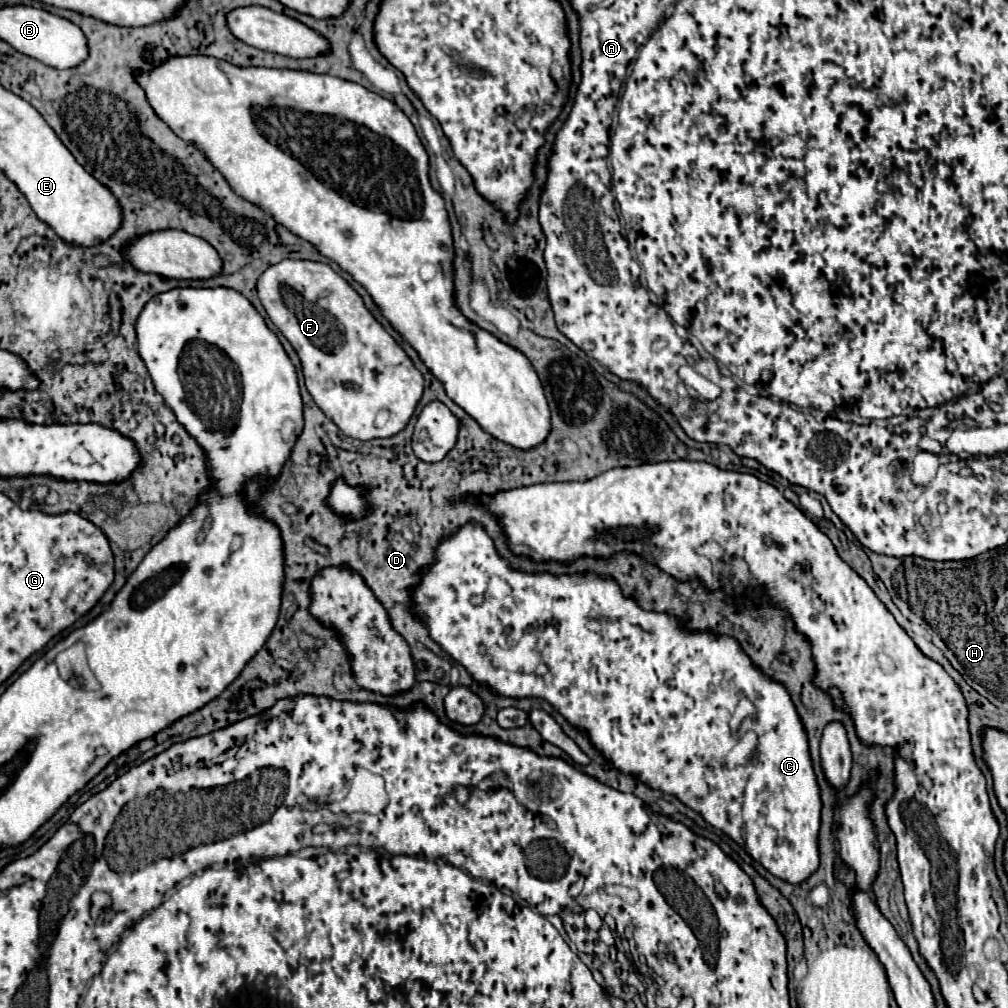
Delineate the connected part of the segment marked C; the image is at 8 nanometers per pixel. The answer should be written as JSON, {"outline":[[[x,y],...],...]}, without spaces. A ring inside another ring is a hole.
{"outline":[[[464,525],[448,541],[444,541],[444,543],[438,545],[438,561],[436,561],[436,565],[432,569],[428,569],[422,575],[422,583],[420,583],[420,587],[414,593],[412,613],[418,615],[426,623],[426,627],[430,631],[430,637],[436,643],[440,643],[442,649],[448,655],[452,655],[460,665],[464,665],[478,683],[488,685],[498,695],[506,695],[506,697],[540,697],[540,699],[548,701],[574,727],[588,731],[592,745],[598,745],[598,749],[610,759],[610,763],[616,769],[620,769],[622,773],[634,773],[644,783],[648,783],[650,787],[660,789],[664,793],[676,795],[684,805],[688,805],[690,809],[698,811],[712,827],[716,827],[716,829],[724,831],[726,835],[730,835],[740,847],[744,847],[772,875],[776,875],[776,877],[780,877],[780,879],[784,879],[788,883],[802,883],[804,879],[808,879],[818,869],[818,829],[820,829],[820,807],[822,807],[822,803],[820,803],[820,789],[818,789],[818,783],[816,783],[816,777],[814,777],[814,769],[812,769],[812,761],[810,761],[810,753],[808,753],[808,739],[806,739],[804,725],[802,725],[802,721],[800,721],[800,717],[796,713],[796,707],[794,707],[788,691],[780,683],[774,683],[768,677],[762,677],[762,673],[750,663],[748,655],[742,653],[742,649],[736,643],[736,639],[730,639],[730,637],[714,637],[710,633],[700,633],[700,631],[688,631],[678,617],[670,617],[666,613],[650,613],[650,611],[644,611],[644,609],[638,607],[638,603],[634,599],[626,599],[622,595],[618,583],[612,581],[612,579],[606,581],[606,579],[600,579],[596,575],[560,575],[560,577],[554,577],[554,575],[548,575],[548,573],[542,573],[542,575],[526,575],[526,573],[514,571],[514,569],[510,569],[506,565],[506,561],[502,561],[498,557],[492,539],[478,525]],[[492,575],[498,575],[500,579],[504,579],[512,587],[512,593],[508,597],[504,597],[504,599],[484,597],[484,601],[480,605],[472,605],[470,599],[474,595],[484,595],[486,593],[488,581],[490,581]],[[506,627],[510,627],[512,635],[504,635]],[[522,633],[534,633],[536,635],[536,639],[538,639],[536,649],[542,653],[544,663],[538,665],[532,673],[522,673],[522,671],[510,673],[510,671],[506,671],[502,667],[494,667],[492,653],[490,653],[492,643],[504,643],[502,649],[508,649],[508,645],[510,647],[516,645],[516,641],[520,639]],[[742,697],[748,697],[754,703],[756,713],[750,715],[750,717],[746,717],[742,721],[738,733],[734,735],[730,731],[730,719],[732,719],[732,713],[734,713],[734,709],[736,709],[736,705],[738,705],[738,701]],[[748,729],[752,729],[758,735],[758,747],[752,751],[750,759],[744,765],[738,765],[734,769],[728,769],[726,767],[726,755],[728,755],[728,751],[738,743],[738,739]]]}

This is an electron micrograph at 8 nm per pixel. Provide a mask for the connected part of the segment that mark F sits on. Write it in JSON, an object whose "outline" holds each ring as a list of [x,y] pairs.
{"outline":[[[282,259],[258,277],[256,289],[268,317],[296,349],[302,361],[306,387],[314,397],[314,403],[338,425],[342,433],[368,441],[376,437],[392,437],[406,427],[422,397],[424,377],[392,335],[372,317],[362,297],[346,279],[342,279],[328,263]]]}

